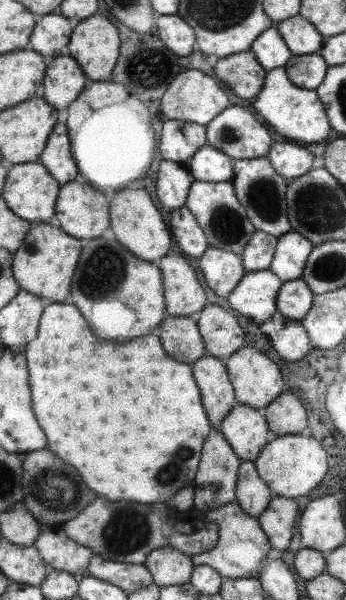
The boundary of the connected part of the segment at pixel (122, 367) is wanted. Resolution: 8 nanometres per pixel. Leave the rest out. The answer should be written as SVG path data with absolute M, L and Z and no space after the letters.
M49 304L44 306L43 314L39 317L38 328L35 340L31 340L25 348L25 358L27 358L27 370L29 370L29 388L31 388L31 404L33 404L33 414L41 426L41 430L47 436L47 448L57 454L61 460L71 464L81 480L97 494L109 498L109 500L135 500L141 504L163 503L170 499L178 490L192 487L192 479L195 476L200 457L202 444L205 437L211 430L207 416L201 408L199 400L199 389L193 382L191 368L185 364L179 364L171 360L157 336L141 336L141 338L131 338L127 344L113 344L107 340L99 340L91 334L87 322L81 318L79 310L71 304Z

